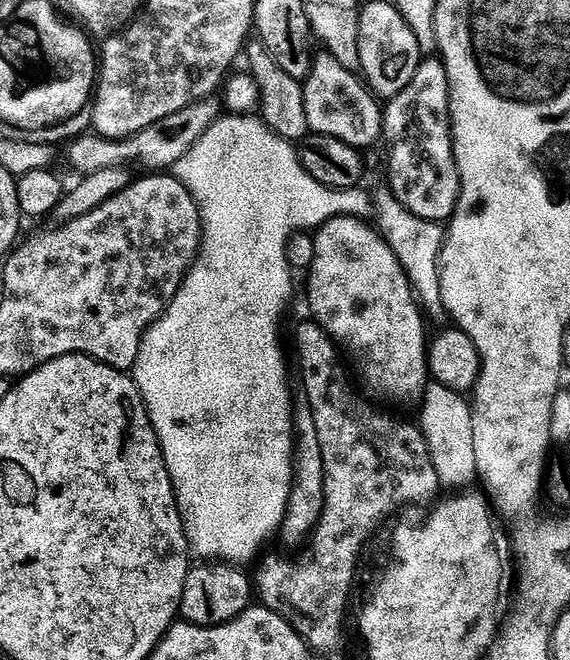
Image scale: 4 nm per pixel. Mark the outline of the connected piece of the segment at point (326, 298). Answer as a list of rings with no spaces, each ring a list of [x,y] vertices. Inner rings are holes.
[[[338,216],[327,221],[320,226],[315,233],[316,245],[314,246],[314,262],[306,270],[308,276],[308,308],[313,312],[315,323],[319,324],[333,341],[346,353],[347,359],[356,363],[356,368],[360,371],[360,376],[377,392],[380,396],[385,396],[388,400],[393,400],[396,404],[416,404],[419,405],[424,400],[428,385],[430,383],[430,373],[428,371],[428,350],[430,347],[429,337],[424,337],[425,313],[418,303],[417,294],[413,291],[412,283],[408,279],[407,273],[395,256],[394,250],[388,245],[380,232],[370,223],[366,224],[363,219],[355,216]]]

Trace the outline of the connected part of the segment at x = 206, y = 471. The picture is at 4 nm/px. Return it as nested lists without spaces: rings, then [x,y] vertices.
[[[228,114],[223,118],[217,119],[216,123],[204,133],[203,138],[198,141],[196,145],[186,155],[176,163],[174,167],[174,175],[177,180],[180,180],[190,190],[190,194],[196,200],[196,205],[200,211],[200,226],[202,229],[202,239],[200,241],[200,255],[196,257],[196,263],[192,265],[192,269],[188,271],[187,276],[184,278],[184,284],[178,290],[178,294],[173,298],[171,304],[165,310],[164,315],[148,329],[148,333],[144,335],[144,341],[140,347],[140,353],[136,359],[136,366],[134,369],[134,379],[137,386],[140,387],[140,393],[144,399],[145,406],[148,407],[148,417],[156,431],[156,437],[160,443],[160,449],[164,455],[166,462],[166,470],[172,479],[172,487],[176,490],[176,504],[180,508],[180,516],[184,519],[184,532],[188,535],[188,542],[193,553],[196,552],[201,556],[201,561],[204,562],[227,562],[232,566],[245,566],[260,552],[260,544],[264,544],[276,531],[281,530],[282,525],[285,523],[289,500],[291,498],[292,478],[293,478],[293,465],[294,465],[294,413],[292,414],[292,400],[288,397],[288,368],[284,365],[284,352],[280,349],[280,319],[284,316],[284,311],[288,308],[288,303],[292,300],[292,275],[294,269],[288,262],[288,255],[286,254],[286,246],[288,239],[291,238],[293,232],[300,230],[296,224],[308,224],[308,177],[310,174],[304,168],[304,162],[299,151],[295,152],[291,148],[293,145],[289,141],[282,139],[276,132],[273,132],[263,119],[257,118],[252,114]]]

